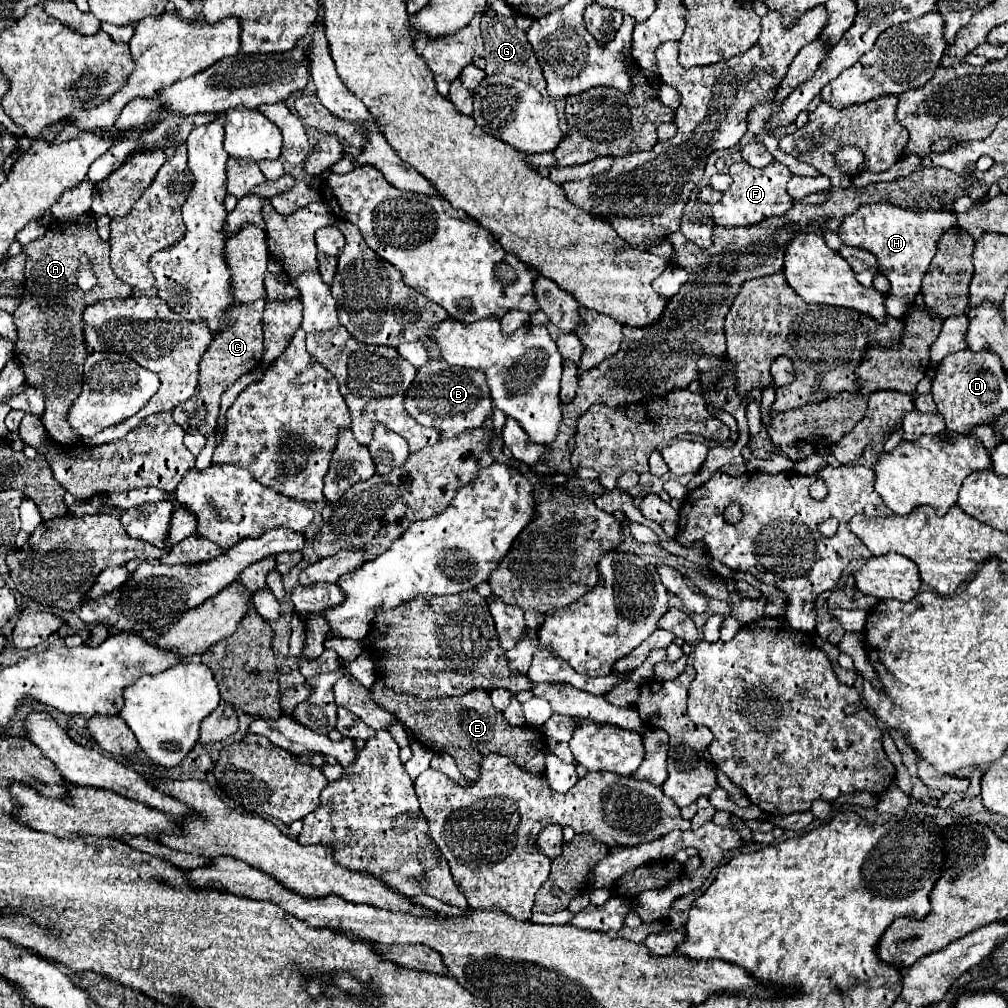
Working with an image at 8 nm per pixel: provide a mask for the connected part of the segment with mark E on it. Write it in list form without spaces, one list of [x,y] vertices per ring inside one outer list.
[[[378,676],[372,686],[374,700],[396,714],[396,718],[410,728],[414,740],[418,740],[422,746],[430,748],[432,752],[450,754],[456,760],[458,770],[462,776],[474,780],[478,778],[478,762],[482,754],[498,752],[508,756],[516,766],[528,770],[528,772],[542,772],[544,770],[544,752],[546,752],[546,740],[544,734],[538,728],[526,726],[510,726],[504,720],[504,714],[496,710],[490,702],[490,694],[482,688],[476,688],[462,696],[452,698],[434,698],[434,700],[420,700],[412,698],[412,694],[396,694],[394,690],[388,690]]]

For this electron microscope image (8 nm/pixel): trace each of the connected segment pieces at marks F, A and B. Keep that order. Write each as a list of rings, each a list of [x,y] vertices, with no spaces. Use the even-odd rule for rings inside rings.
[[[741,160],[730,166],[729,174],[733,179],[732,186],[724,192],[722,200],[712,206],[712,218],[718,226],[758,224],[770,216],[784,216],[794,206],[794,198],[786,190],[788,178],[792,178],[794,174],[790,172],[788,166],[780,162],[774,162],[766,168],[752,168]]]
[[[86,212],[76,220],[56,220],[48,226],[44,236],[22,246],[26,254],[26,292],[14,312],[14,322],[18,328],[14,358],[24,368],[26,382],[44,390],[46,412],[42,414],[42,422],[48,434],[60,444],[80,442],[66,422],[66,412],[80,394],[82,364],[88,356],[82,338],[82,310],[84,306],[104,298],[128,298],[132,294],[132,286],[114,276],[108,258],[110,246],[98,236],[92,224],[92,212]],[[80,254],[86,254],[92,260],[94,274],[98,278],[98,284],[90,292],[80,290],[76,284]]]
[[[430,360],[422,366],[406,392],[406,410],[422,426],[438,428],[442,438],[454,438],[466,430],[480,428],[492,416],[492,400],[486,378],[478,370],[448,366],[442,360]]]

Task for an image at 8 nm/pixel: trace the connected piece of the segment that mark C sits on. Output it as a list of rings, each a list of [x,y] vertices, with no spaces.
[[[264,300],[252,302],[252,304],[240,304],[232,306],[228,310],[228,318],[232,318],[232,326],[224,326],[220,334],[214,334],[212,346],[204,352],[204,358],[200,360],[200,370],[198,370],[198,384],[196,384],[196,394],[188,400],[176,406],[172,410],[174,422],[178,422],[188,434],[208,434],[216,428],[218,420],[218,408],[220,408],[220,396],[222,392],[236,382],[242,374],[254,370],[260,364],[262,358],[262,314],[264,314]]]

